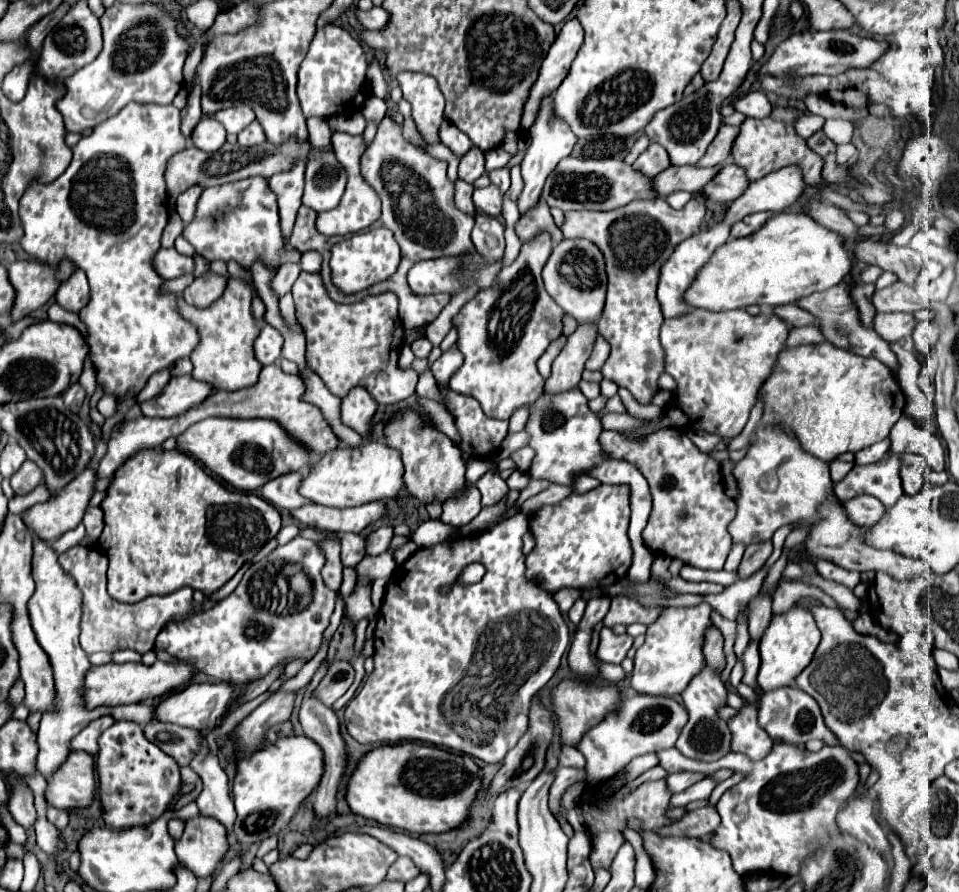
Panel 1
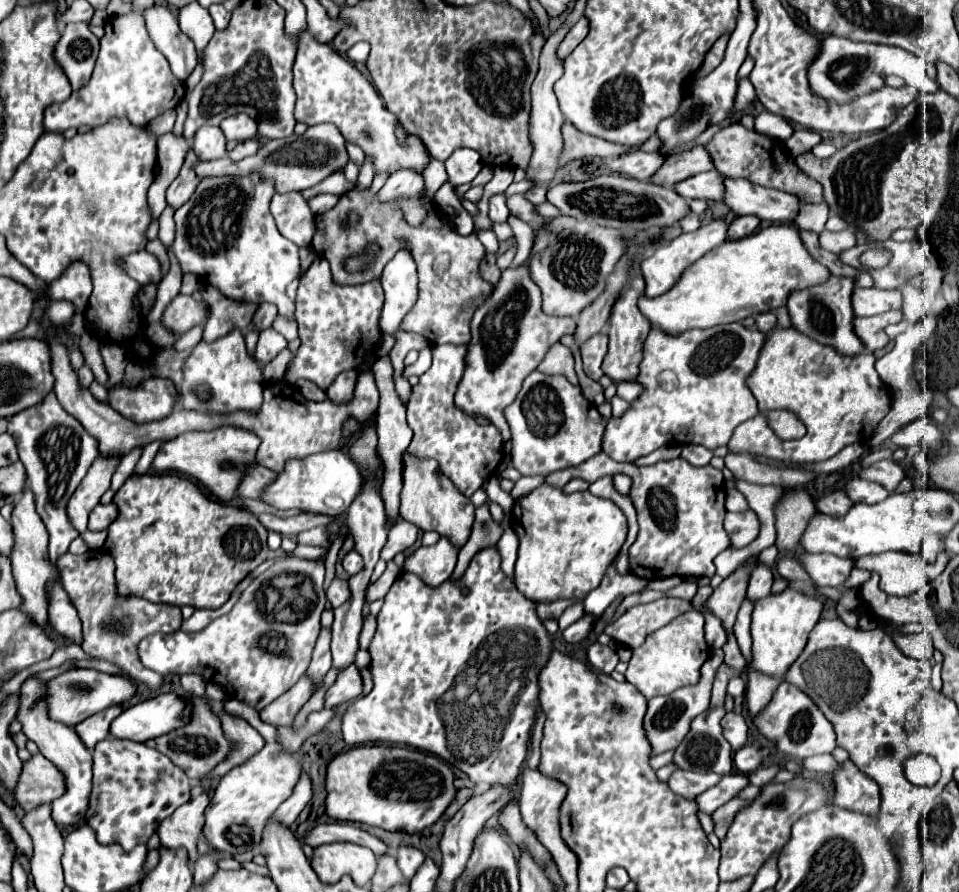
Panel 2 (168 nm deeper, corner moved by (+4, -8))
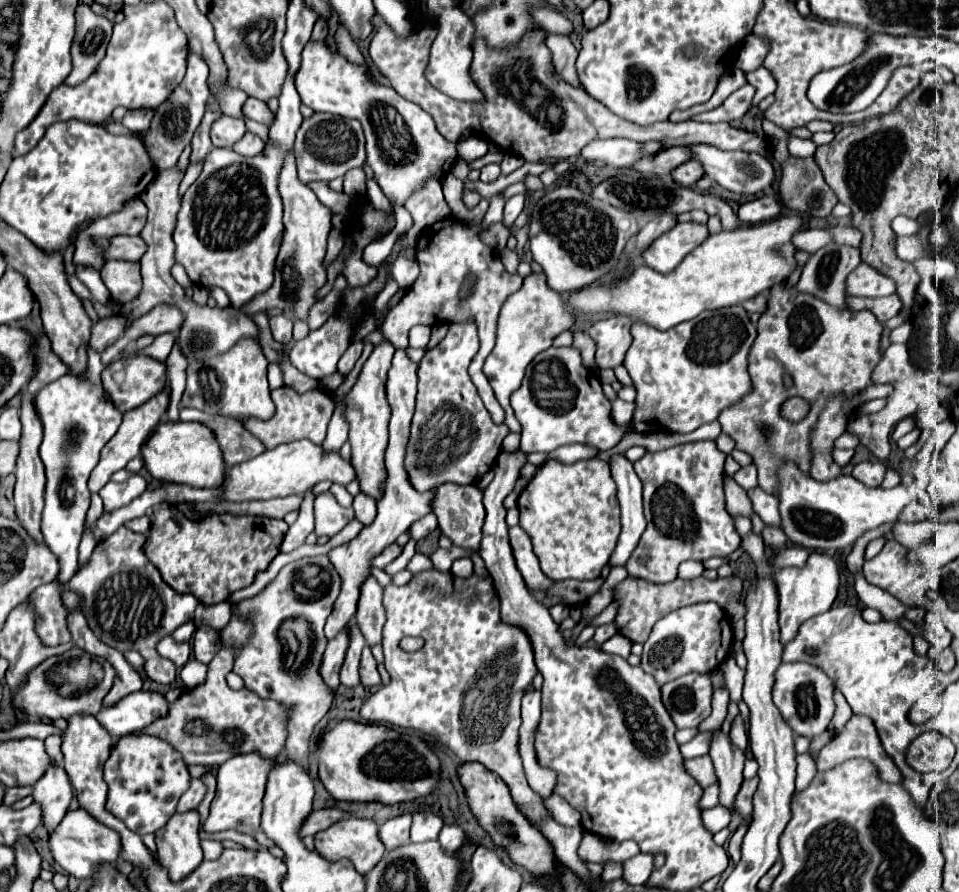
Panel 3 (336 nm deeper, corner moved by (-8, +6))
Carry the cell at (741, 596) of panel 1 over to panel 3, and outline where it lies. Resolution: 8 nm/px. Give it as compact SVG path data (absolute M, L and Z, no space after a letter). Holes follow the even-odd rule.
M686 674L664 684L662 702L678 728L696 728L712 710L710 676Z

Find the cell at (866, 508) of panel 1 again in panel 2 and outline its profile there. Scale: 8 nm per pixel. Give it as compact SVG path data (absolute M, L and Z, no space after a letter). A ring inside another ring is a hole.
M842 490L826 492L822 498L816 500L816 508L828 516L844 516L850 510L850 506L854 504Z

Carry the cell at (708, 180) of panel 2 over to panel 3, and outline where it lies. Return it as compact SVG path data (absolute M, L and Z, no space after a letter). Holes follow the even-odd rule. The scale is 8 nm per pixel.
M688 160L688 162L684 162L672 170L672 178L684 186L694 186L698 182L698 178L702 178L702 176L704 176L704 170L694 160Z

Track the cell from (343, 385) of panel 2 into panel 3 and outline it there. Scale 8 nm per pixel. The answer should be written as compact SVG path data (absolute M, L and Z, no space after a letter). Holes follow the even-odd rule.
M352 342L352 344L348 346L348 350L344 352L344 356L338 360L338 372L340 372L340 374L348 374L348 372L354 368L356 360L358 360L360 354L362 354L362 348L364 348L362 342Z

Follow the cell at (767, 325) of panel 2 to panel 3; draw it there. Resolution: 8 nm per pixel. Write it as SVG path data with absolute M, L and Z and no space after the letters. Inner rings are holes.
M754 296L752 300L746 300L742 306L744 306L746 312L760 312L760 314L762 314L762 312L766 310L766 298Z

